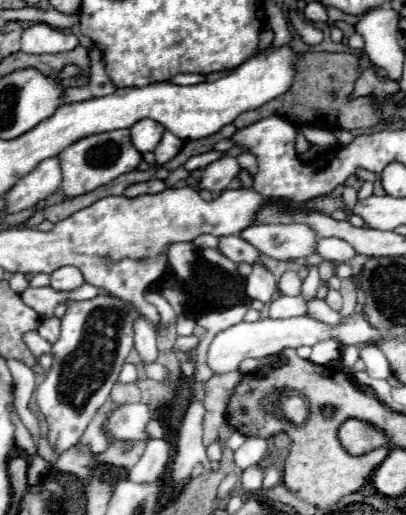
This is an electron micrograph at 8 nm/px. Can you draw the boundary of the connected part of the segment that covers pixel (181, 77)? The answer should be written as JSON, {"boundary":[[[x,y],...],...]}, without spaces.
{"boundary":[[[177,74],[175,78],[171,78],[171,82],[175,82],[175,84],[201,84],[201,82],[205,82],[207,78],[203,76],[203,74]]]}

